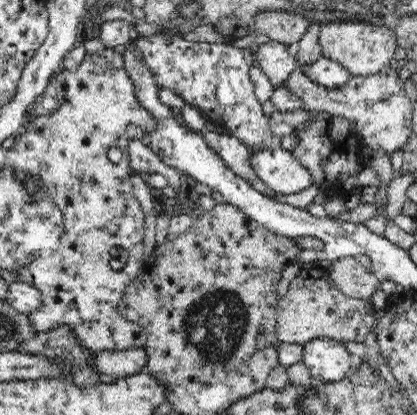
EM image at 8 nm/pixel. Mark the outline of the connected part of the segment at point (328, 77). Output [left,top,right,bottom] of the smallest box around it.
[297,57,351,89]

